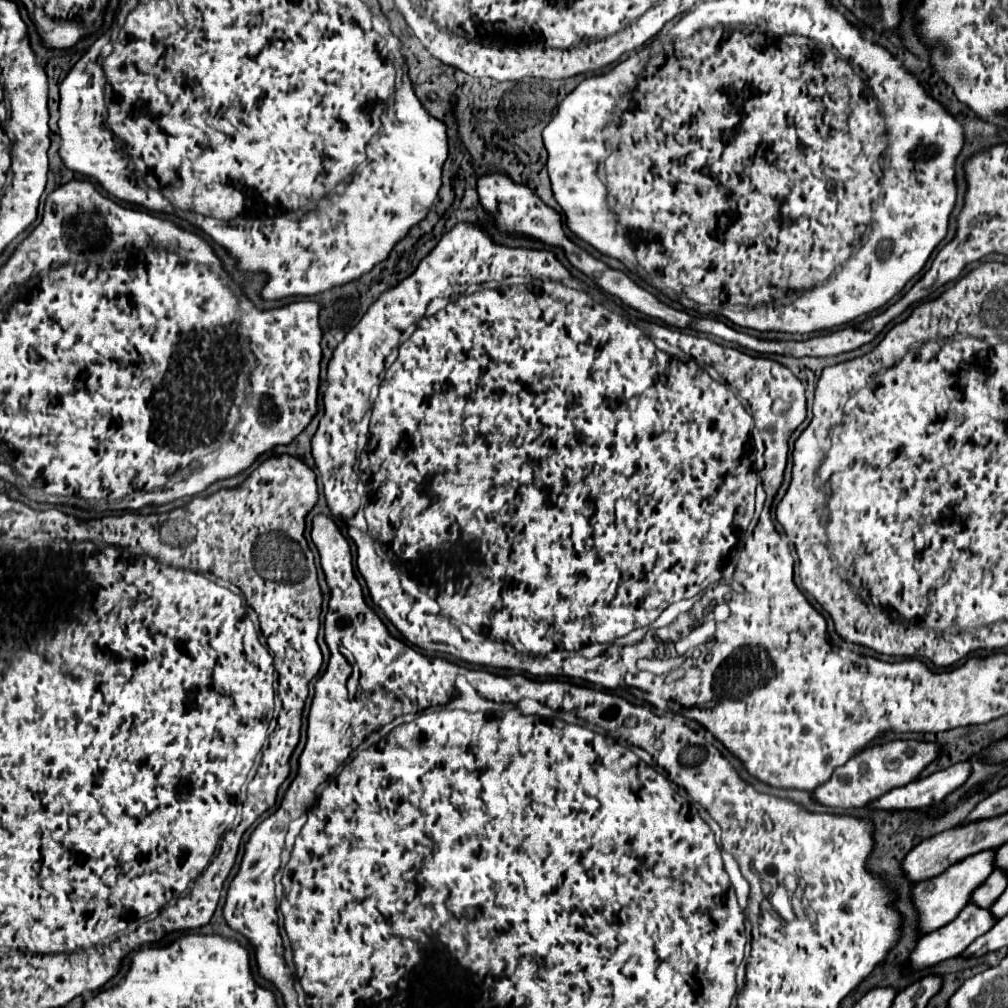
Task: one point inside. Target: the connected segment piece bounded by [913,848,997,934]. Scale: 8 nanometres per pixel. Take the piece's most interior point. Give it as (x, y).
(940, 899)

